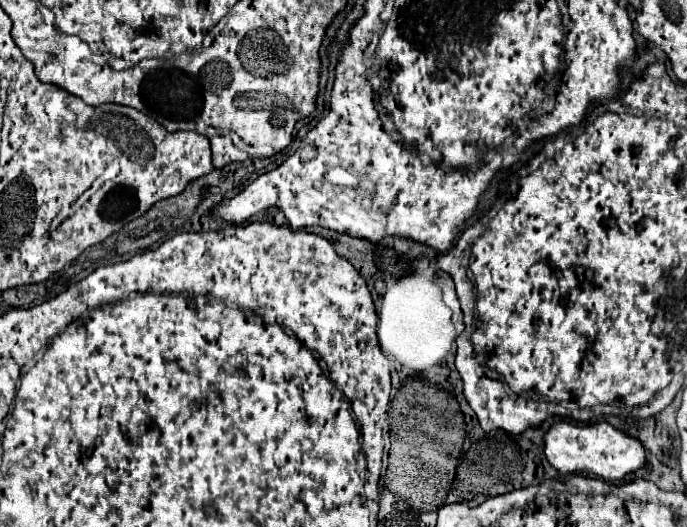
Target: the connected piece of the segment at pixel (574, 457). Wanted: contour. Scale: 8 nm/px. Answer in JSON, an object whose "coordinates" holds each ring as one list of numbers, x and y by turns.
{"coordinates":[[558,422,546,432,544,440,546,440,544,454,560,474,590,470,604,480,618,482,626,474,632,474,634,470,644,466,646,462,642,444,636,438,630,438,628,434,612,428,608,422,596,422,586,426,572,426,568,422]]}

